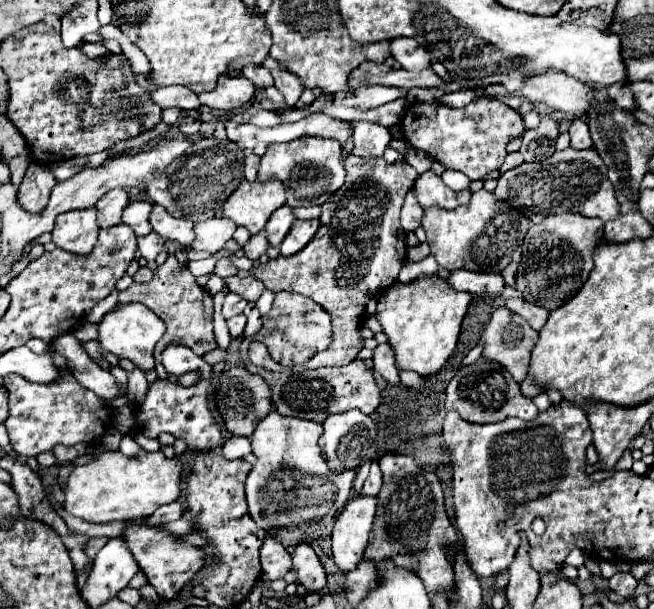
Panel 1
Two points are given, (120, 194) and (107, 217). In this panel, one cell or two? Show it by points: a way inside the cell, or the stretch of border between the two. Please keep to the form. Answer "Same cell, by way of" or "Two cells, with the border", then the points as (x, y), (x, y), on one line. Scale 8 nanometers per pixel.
Same cell, by way of (115, 206)

